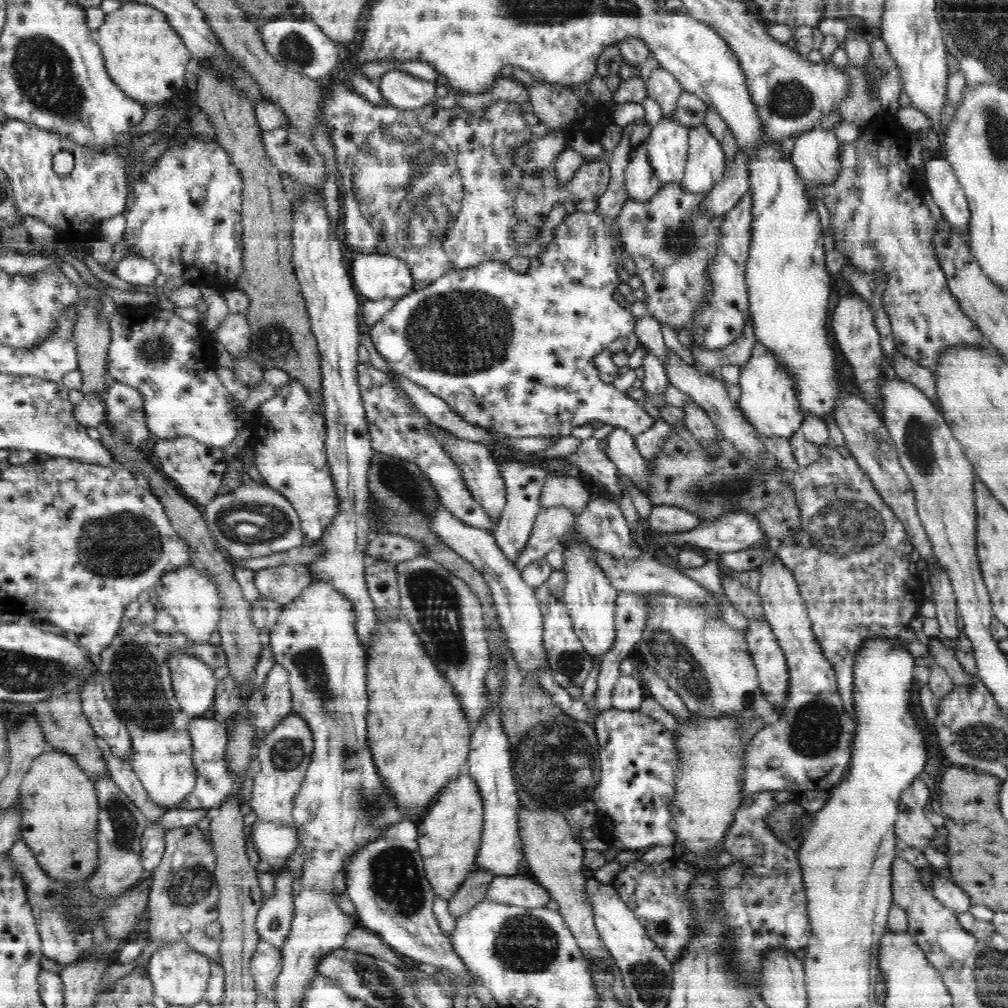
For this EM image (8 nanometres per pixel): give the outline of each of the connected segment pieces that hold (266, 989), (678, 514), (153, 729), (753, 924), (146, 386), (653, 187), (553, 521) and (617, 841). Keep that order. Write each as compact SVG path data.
M260 939L250 963L252 976L255 977L255 991L260 997L271 994L277 976L281 973L282 963L281 949L270 941Z
M654 506L649 519L643 521L647 532L662 533L663 535L691 531L702 526L696 515L680 510L680 507Z
M136 624L136 626L124 628L122 632L116 634L108 649L101 654L98 668L106 698L112 705L113 712L129 732L129 763L148 793L151 802L160 806L162 813L168 811L172 805L180 804L184 797L192 792L197 779L196 767L192 761L192 741L188 731L191 718L181 709L171 685L169 661L177 653L188 653L188 656L202 661L202 664L212 670L227 665L227 654L224 653L222 646L214 646L208 641L192 641L192 638L187 638L185 635L176 636L176 642L174 642L174 636L171 634L159 635L153 628Z
M764 791L746 797L740 816L736 816L736 828L732 828L732 836L728 836L732 864L727 866L728 872L724 872L724 888L728 888L728 920L732 920L736 940L739 940L738 959L747 968L761 972L762 953L770 947L793 952L805 947L812 929L798 852L778 840L764 819L794 795L787 791Z
M162 302L118 307L109 327L108 377L140 392L148 430L158 439L186 436L223 448L236 438L240 426L238 413L234 398L215 373L219 364L212 332L198 330L198 326L186 322Z
M644 144L636 148L631 154L630 162L626 170L626 193L632 200L649 200L664 185L656 177L650 162L648 161L647 150Z
M563 506L542 507L529 534L526 550L522 552L520 560L516 560L518 570L524 570L534 560L559 548L558 541L576 526L576 516Z
M614 708L600 713L593 723L593 728L599 744L597 760L600 767L600 780L594 790L593 800L597 808L597 824L600 826L602 839L616 851L636 851L654 845L673 846L676 839L668 824L672 820L671 801L675 789L673 768L677 765L677 754L673 750L671 732L664 724L642 716L640 710L622 711Z

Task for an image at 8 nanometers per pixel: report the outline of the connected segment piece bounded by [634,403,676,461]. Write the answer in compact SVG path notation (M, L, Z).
M644 403L643 406L650 413L650 417L653 418L653 423L648 430L634 436L634 443L636 443L636 449L640 451L642 457L652 461L669 430L674 429L676 426L666 423L660 417L660 411L655 406L651 406L649 403Z

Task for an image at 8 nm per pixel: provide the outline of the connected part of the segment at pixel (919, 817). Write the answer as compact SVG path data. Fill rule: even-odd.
M920 810L899 812L896 818L895 835L899 840L914 848L924 849L932 846L936 827Z

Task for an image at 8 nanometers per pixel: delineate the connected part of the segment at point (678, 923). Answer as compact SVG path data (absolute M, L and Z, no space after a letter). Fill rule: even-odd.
M673 857L655 864L640 860L629 862L611 883L671 963L676 960L676 956L680 956L684 940L688 940L688 912L684 912L684 888L688 888L688 880L692 880L688 864Z

